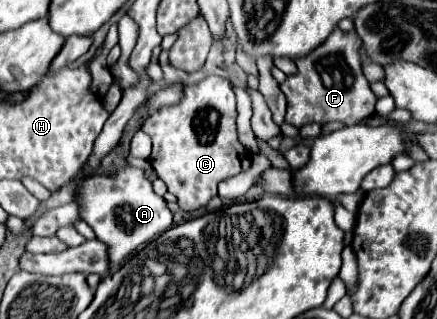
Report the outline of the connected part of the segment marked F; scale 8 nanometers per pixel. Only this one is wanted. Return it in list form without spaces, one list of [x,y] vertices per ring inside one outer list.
[[[335,27],[325,43],[313,49],[313,53],[299,57],[295,61],[297,73],[289,75],[281,83],[281,91],[287,97],[285,121],[295,127],[301,127],[305,123],[329,123],[329,121],[353,125],[369,115],[375,115],[377,97],[361,71],[359,49],[361,39],[357,37],[355,31],[341,31],[339,27]]]

